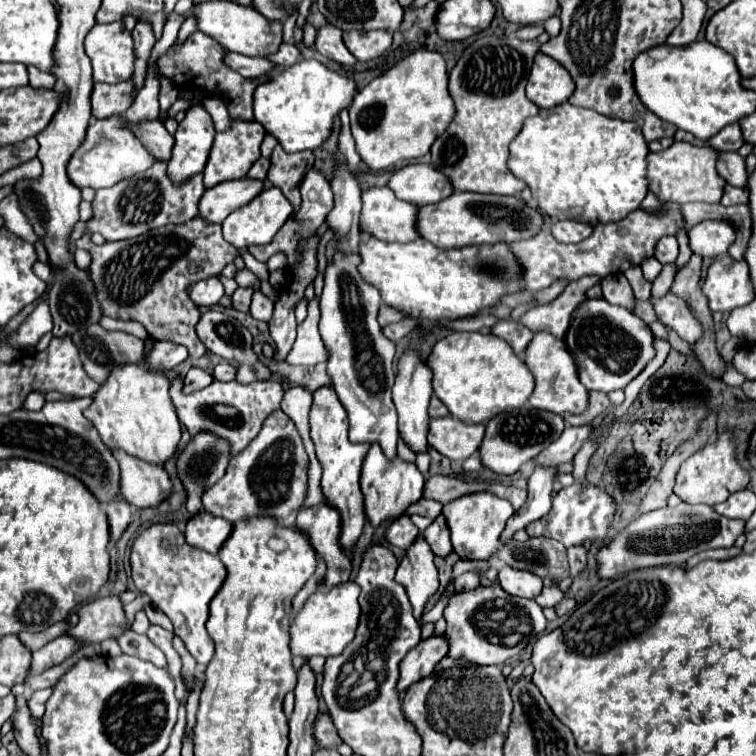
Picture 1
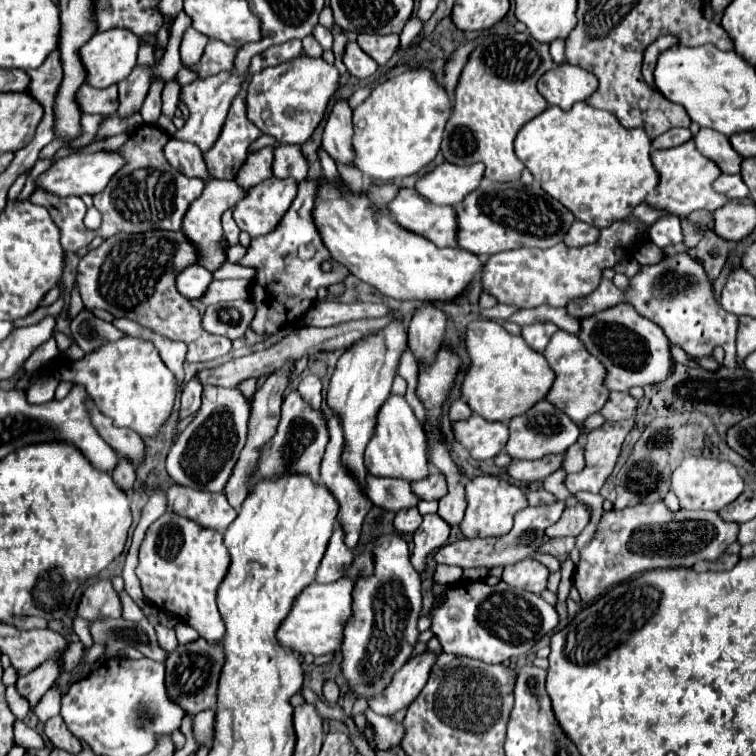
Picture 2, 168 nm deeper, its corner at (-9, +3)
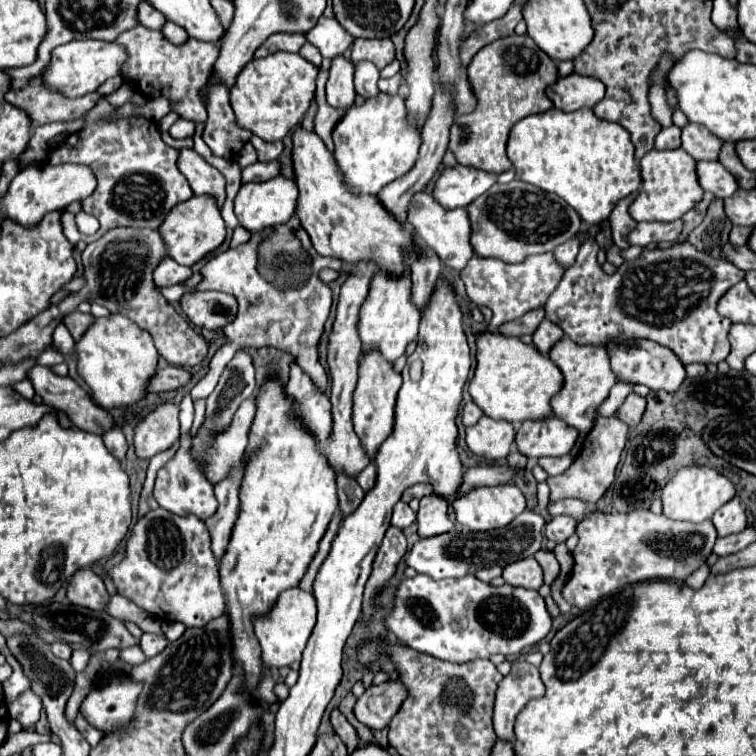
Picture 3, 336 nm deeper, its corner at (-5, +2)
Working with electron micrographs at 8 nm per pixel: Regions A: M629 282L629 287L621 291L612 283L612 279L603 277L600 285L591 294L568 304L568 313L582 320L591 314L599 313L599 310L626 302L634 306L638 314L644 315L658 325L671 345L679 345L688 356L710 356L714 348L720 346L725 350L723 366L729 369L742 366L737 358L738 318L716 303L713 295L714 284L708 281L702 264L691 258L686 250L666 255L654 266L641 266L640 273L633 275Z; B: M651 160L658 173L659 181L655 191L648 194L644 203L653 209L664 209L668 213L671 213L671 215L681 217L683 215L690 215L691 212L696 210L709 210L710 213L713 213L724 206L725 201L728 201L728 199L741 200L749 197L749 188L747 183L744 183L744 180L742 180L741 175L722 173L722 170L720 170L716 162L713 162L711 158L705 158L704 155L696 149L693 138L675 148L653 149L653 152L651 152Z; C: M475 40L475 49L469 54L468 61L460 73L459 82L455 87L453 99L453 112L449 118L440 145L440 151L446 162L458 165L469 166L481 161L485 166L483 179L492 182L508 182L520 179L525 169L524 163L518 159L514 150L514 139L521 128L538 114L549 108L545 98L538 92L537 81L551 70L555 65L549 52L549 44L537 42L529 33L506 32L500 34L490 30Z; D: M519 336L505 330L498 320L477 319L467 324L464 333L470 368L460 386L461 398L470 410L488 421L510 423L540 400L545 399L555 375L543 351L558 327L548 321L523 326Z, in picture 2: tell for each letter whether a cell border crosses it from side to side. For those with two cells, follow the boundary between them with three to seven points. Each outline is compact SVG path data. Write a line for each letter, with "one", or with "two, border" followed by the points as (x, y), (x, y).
A: one
B: two, border (722, 173), (712, 183), (712, 187), (728, 198)
C: one
D: two, border (519, 336), (533, 349), (542, 353)

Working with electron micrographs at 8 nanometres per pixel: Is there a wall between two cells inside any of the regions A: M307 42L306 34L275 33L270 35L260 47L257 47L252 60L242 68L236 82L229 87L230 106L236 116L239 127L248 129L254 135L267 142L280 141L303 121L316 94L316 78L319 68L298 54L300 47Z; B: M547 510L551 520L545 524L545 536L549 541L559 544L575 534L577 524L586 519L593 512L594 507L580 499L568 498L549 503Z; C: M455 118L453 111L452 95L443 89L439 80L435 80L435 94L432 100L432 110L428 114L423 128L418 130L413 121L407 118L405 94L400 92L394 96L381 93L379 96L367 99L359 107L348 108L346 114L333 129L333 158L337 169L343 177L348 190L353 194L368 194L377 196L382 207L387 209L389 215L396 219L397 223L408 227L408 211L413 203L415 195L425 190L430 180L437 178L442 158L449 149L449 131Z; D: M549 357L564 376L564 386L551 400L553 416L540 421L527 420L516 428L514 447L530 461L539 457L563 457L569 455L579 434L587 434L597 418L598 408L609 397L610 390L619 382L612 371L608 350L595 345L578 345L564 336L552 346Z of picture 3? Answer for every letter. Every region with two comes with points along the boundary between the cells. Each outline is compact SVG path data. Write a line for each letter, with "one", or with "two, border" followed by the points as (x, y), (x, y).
A: two, border (297, 53), (278, 50), (260, 58), (253, 58)
B: two, border (551, 516), (568, 514), (577, 523)
C: two, border (420, 130), (421, 143), (415, 162), (403, 175), (388, 182), (377, 195)
D: two, border (553, 416), (561, 418), (579, 433)

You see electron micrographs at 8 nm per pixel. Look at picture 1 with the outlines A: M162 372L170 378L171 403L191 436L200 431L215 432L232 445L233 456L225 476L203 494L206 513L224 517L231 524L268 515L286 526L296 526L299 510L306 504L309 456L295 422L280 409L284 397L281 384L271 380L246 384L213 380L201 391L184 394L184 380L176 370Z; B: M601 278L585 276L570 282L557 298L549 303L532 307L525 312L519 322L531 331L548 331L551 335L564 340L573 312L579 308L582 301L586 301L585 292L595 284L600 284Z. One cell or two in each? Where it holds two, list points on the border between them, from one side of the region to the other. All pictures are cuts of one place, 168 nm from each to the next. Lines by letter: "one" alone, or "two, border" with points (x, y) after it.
A: two, border (279, 408), (273, 410), (266, 417), (254, 439), (244, 448), (233, 454)
B: one

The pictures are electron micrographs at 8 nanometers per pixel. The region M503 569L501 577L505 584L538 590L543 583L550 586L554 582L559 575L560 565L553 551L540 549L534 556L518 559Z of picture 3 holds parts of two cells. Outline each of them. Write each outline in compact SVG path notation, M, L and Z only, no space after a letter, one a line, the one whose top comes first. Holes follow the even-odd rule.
M540 549L533 556L539 564L541 570L543 570L544 584L549 585L554 582L556 576L559 575L560 565L554 556L553 551L547 549Z
M533 556L518 559L503 567L502 576L505 584L512 587L525 587L526 589L538 590L543 585L543 570Z

